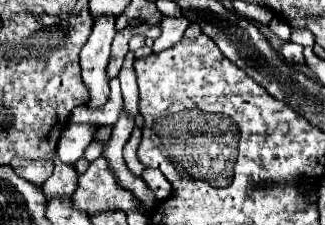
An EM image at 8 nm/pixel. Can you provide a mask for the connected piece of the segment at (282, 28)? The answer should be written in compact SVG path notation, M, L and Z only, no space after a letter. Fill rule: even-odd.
M275 16L275 18L271 20L269 28L271 28L271 32L275 32L283 42L291 40L291 28L289 28L289 24L285 24L285 20L281 20L279 16Z

